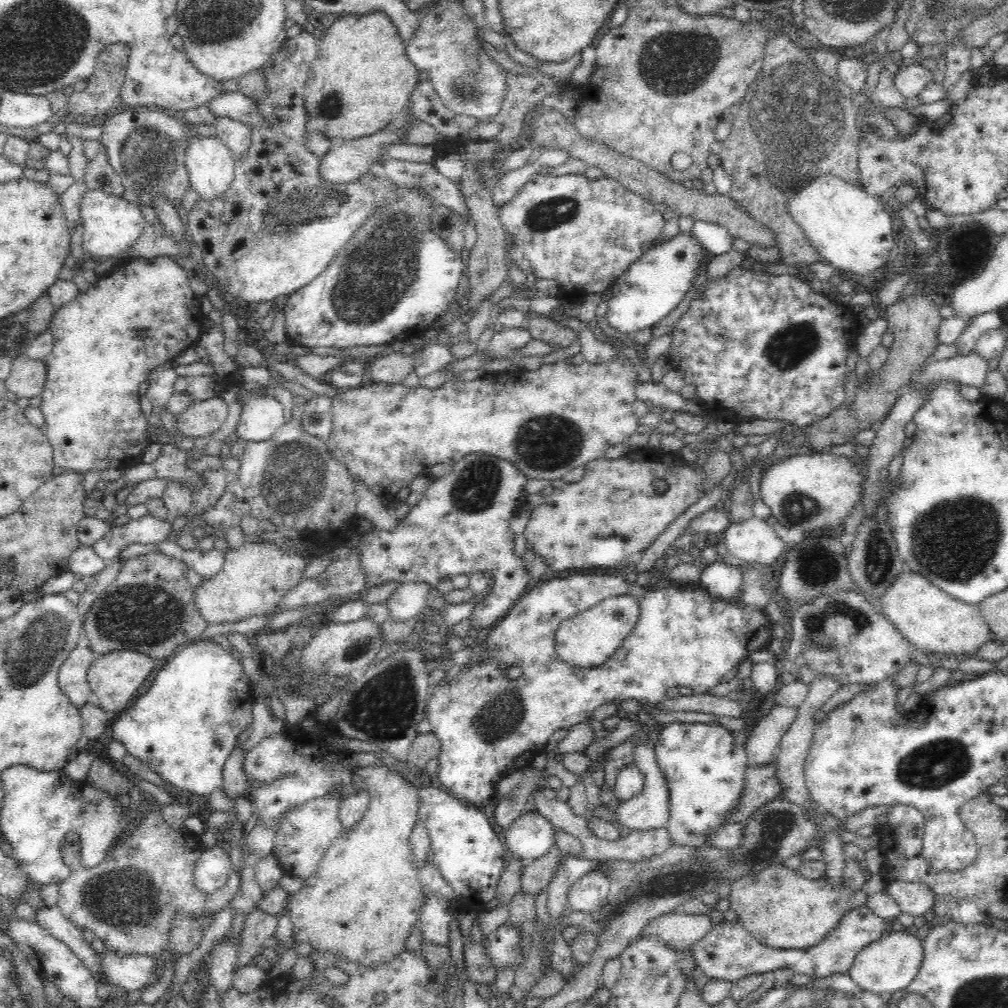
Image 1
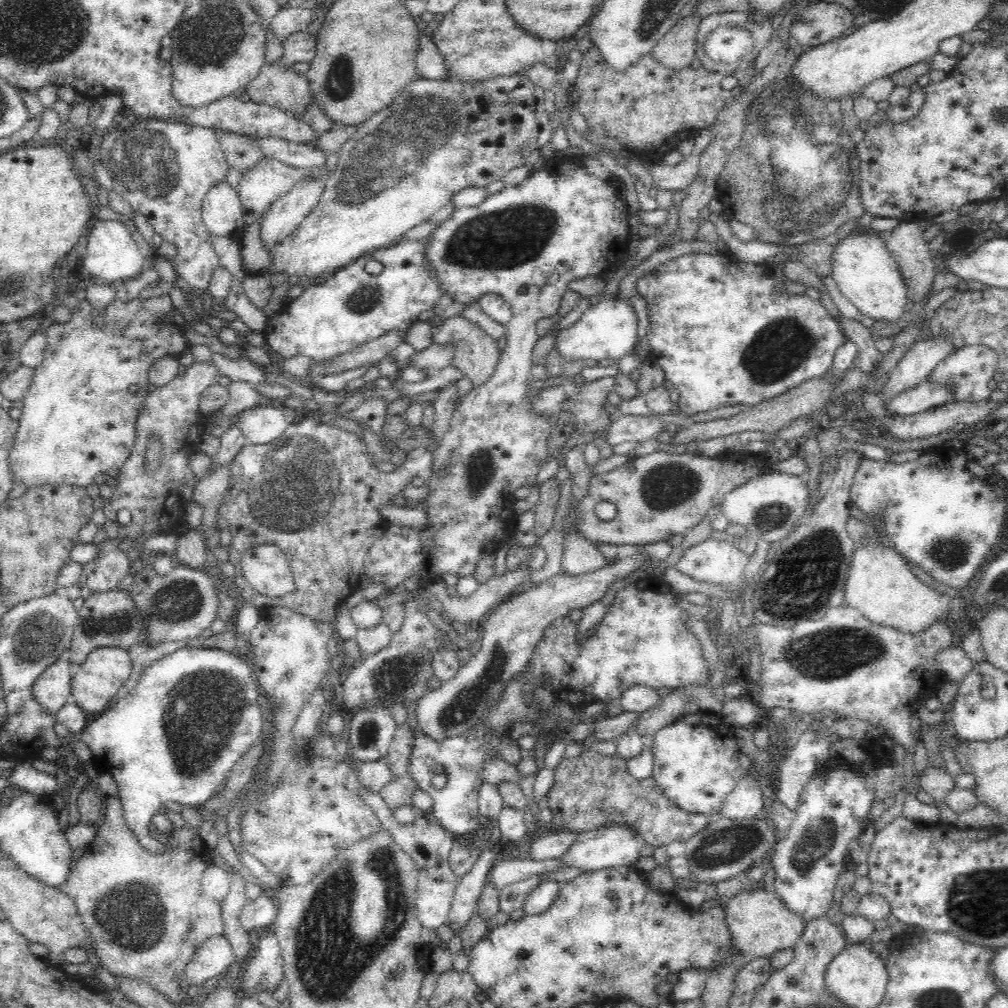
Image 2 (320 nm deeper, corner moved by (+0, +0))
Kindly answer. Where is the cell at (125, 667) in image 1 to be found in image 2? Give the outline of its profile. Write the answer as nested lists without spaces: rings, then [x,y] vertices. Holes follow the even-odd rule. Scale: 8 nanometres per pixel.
[[[116,647],[93,649],[84,662],[75,667],[70,684],[72,700],[86,713],[105,711],[110,706],[111,698],[130,676],[131,668],[131,660],[126,649]]]

